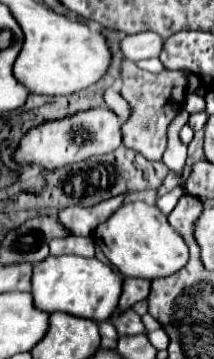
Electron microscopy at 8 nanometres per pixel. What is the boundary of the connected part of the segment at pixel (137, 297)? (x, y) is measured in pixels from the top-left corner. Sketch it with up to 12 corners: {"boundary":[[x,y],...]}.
{"boundary":[[124,279],[120,311],[146,299],[148,279]]}

